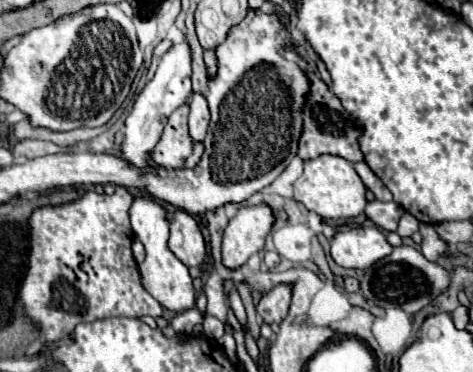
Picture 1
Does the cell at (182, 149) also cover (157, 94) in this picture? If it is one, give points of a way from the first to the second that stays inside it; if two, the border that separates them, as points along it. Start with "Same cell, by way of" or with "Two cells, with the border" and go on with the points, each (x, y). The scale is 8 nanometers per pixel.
Two cells, with the border (150, 160), (150, 153), (160, 140), (170, 115), (178, 107), (189, 104)

